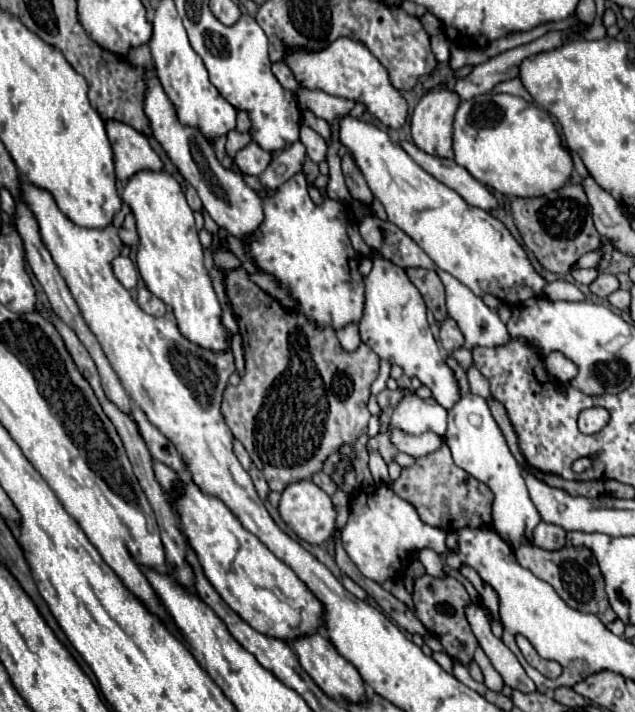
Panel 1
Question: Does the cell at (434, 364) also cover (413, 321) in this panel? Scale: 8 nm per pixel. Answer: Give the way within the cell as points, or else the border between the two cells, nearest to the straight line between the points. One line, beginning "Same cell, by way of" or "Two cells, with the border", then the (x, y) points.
Same cell, by way of (418, 346)

